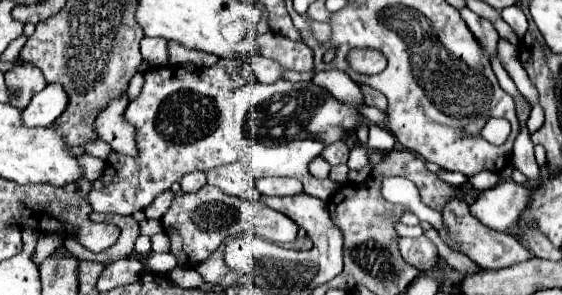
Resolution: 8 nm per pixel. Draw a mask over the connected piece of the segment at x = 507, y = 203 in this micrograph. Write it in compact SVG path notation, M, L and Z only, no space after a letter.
M502 180L476 198L476 202L470 206L470 214L488 228L508 232L508 228L516 224L516 218L520 218L528 206L528 196L528 186L524 188L512 180Z

